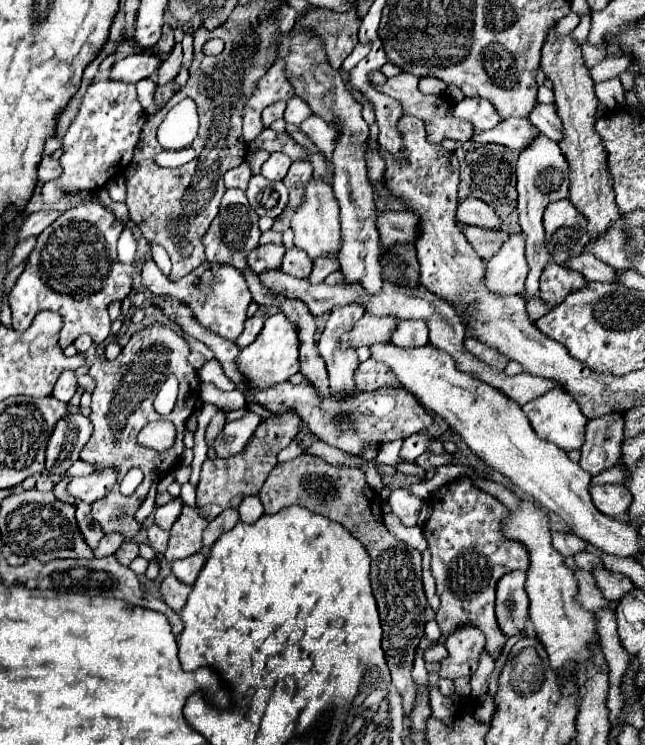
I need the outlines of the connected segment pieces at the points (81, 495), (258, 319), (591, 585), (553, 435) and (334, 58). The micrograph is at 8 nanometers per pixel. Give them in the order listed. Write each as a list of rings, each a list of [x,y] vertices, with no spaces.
[[[104,469],[86,477],[74,477],[68,481],[66,491],[84,503],[92,503],[96,501],[96,497],[102,497],[104,493],[108,493],[108,489],[112,489],[112,485],[116,483],[116,475],[116,469]]]
[[[254,315],[254,317],[250,317],[248,321],[246,321],[246,329],[242,331],[242,335],[238,337],[238,347],[240,349],[244,349],[244,347],[248,347],[256,337],[258,337],[258,333],[260,333],[260,329],[264,327],[264,315]]]
[[[584,569],[576,571],[576,579],[578,579],[578,589],[580,589],[580,595],[576,599],[584,609],[588,609],[588,611],[598,611],[598,609],[612,609],[614,611],[616,609],[618,603],[604,599],[604,595],[598,589],[590,571],[584,571]]]
[[[554,387],[548,393],[528,401],[522,411],[526,413],[532,429],[536,429],[536,433],[540,435],[540,439],[554,443],[556,447],[564,449],[564,451],[578,451],[584,443],[584,433],[586,433],[586,423],[588,419],[584,417],[584,413],[580,411],[580,407],[576,405],[576,401],[564,393],[564,389]]]
[[[312,7],[306,17],[296,23],[296,27],[316,29],[316,33],[324,37],[328,61],[334,69],[340,69],[342,61],[358,43],[360,19],[356,15],[356,7],[352,7],[348,13],[328,13],[326,9]]]

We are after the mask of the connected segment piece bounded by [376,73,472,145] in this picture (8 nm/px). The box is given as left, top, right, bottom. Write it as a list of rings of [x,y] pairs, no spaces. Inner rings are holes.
[[[402,73],[402,75],[396,75],[396,77],[390,77],[386,79],[386,83],[378,85],[376,87],[380,93],[386,93],[398,101],[402,101],[404,105],[404,113],[406,115],[414,115],[414,117],[420,117],[426,125],[426,137],[430,143],[434,145],[440,145],[444,139],[452,139],[452,141],[468,141],[472,137],[472,123],[466,121],[466,119],[456,119],[456,117],[450,117],[450,109],[452,109],[452,101],[446,93],[440,93],[440,95],[424,95],[420,89],[418,89],[418,79],[412,75],[412,73]]]

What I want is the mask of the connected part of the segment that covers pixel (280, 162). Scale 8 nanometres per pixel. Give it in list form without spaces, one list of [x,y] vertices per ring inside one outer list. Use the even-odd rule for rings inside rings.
[[[272,153],[262,165],[262,175],[270,181],[282,181],[290,169],[290,157],[284,153]]]

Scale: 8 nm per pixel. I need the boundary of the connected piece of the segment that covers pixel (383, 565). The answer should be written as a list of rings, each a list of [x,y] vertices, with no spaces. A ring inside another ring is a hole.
[[[302,453],[300,457],[278,463],[268,475],[264,489],[260,491],[260,501],[266,515],[278,513],[282,507],[300,505],[312,513],[324,515],[340,523],[352,537],[356,537],[370,553],[372,569],[370,581],[378,603],[380,623],[382,623],[382,649],[392,673],[392,683],[404,699],[416,699],[416,683],[412,681],[412,665],[420,639],[424,637],[426,625],[426,595],[422,589],[422,553],[414,547],[400,543],[384,525],[380,513],[380,497],[366,483],[360,469],[336,469],[326,461]]]

